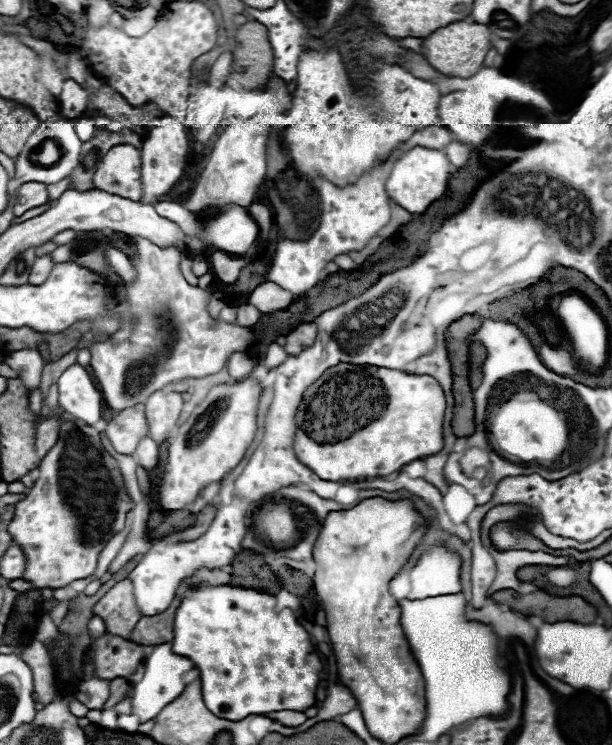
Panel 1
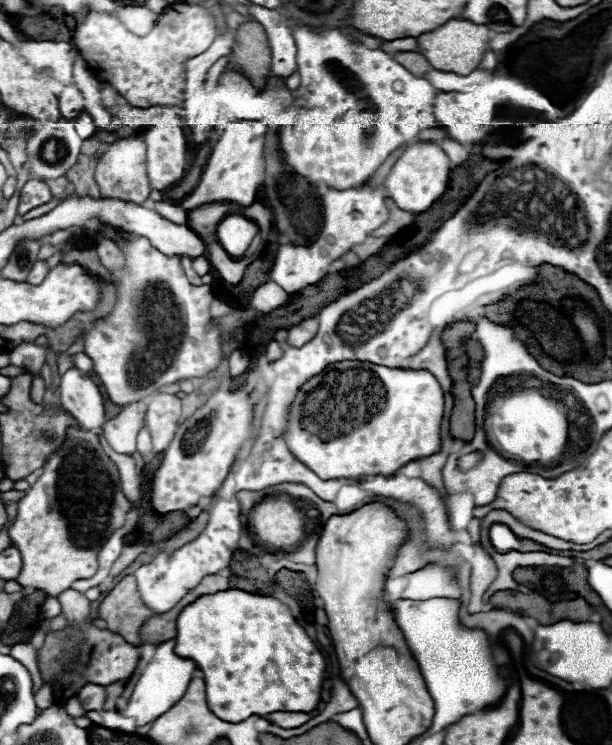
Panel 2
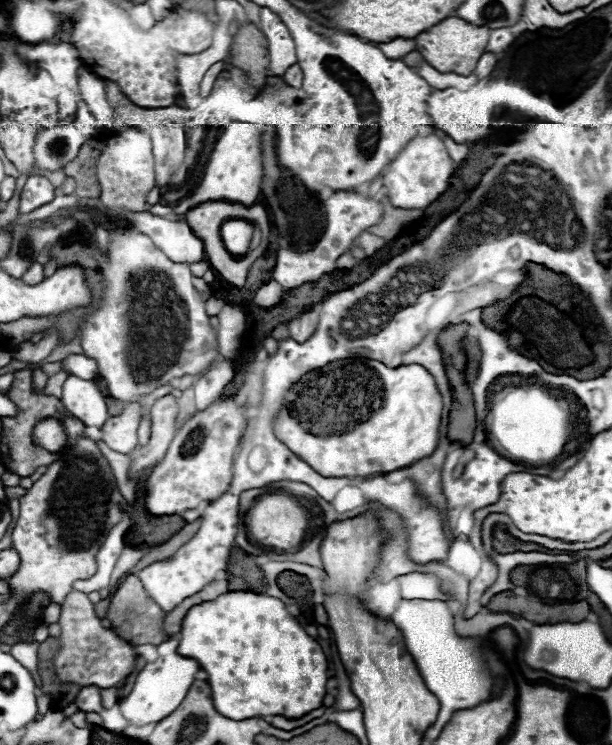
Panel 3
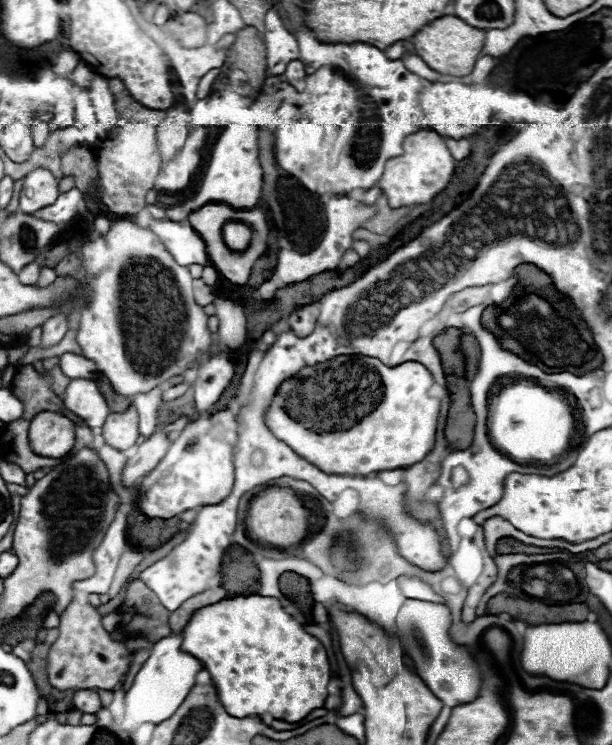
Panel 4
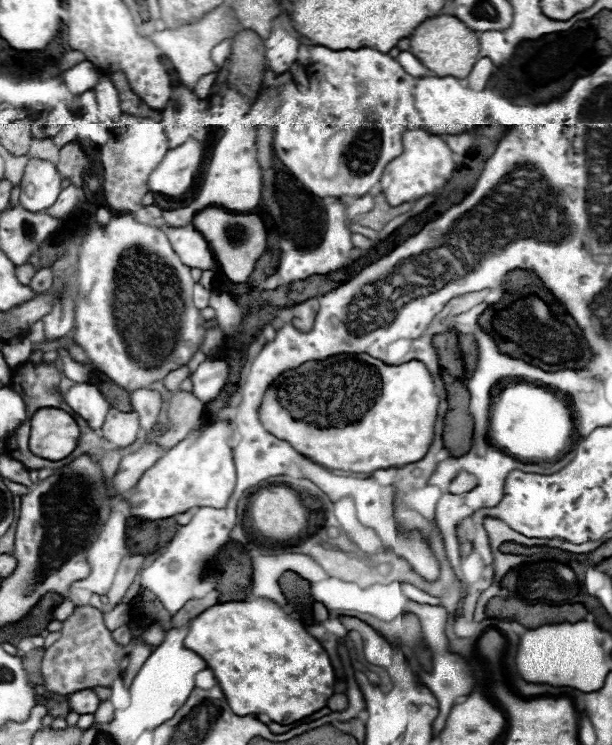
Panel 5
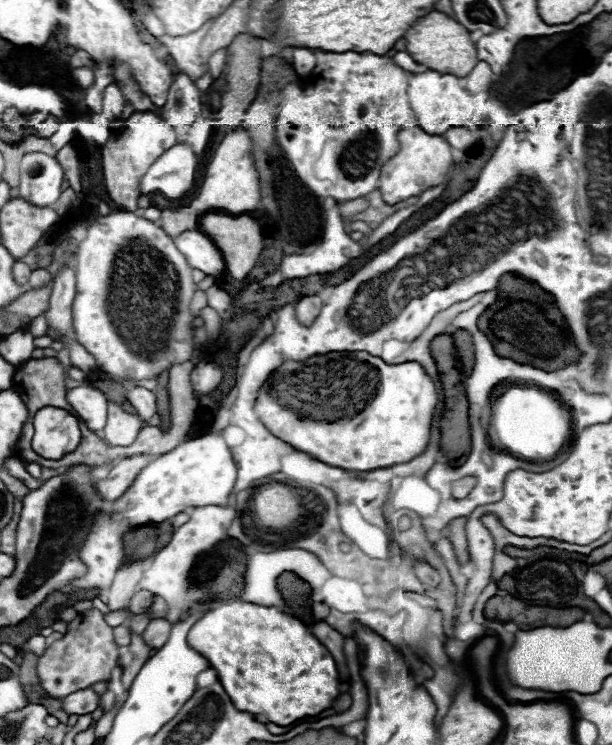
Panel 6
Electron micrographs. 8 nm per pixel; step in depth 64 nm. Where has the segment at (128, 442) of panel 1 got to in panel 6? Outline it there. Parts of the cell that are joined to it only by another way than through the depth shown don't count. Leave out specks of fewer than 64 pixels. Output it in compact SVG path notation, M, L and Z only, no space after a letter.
M114 402L108 404L108 420L102 434L110 446L130 446L136 440L140 428L142 424L136 414L124 412Z

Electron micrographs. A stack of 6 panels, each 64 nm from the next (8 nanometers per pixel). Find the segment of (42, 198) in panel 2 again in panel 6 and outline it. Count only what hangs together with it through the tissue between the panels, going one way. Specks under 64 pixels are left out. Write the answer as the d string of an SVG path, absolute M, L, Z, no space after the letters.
M26 152L20 160L20 196L36 206L52 206L62 192L64 172L54 156Z

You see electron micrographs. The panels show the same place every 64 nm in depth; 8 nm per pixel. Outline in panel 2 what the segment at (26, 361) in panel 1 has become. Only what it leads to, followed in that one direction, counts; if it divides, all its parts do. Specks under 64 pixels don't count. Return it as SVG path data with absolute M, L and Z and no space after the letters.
M20 344L10 352L10 364L24 366L30 374L40 374L40 368L46 362L46 348L38 344Z

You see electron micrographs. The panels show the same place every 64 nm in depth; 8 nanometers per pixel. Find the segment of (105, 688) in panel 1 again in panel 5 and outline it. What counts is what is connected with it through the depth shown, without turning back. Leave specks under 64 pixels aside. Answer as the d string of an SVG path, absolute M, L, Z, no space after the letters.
M80 690L70 694L68 702L70 702L70 710L76 714L94 714L100 704L100 698L92 690Z

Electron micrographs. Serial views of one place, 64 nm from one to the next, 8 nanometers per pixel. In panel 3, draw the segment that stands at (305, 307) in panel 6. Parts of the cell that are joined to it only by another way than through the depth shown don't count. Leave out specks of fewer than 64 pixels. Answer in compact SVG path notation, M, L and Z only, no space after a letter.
M312 308L308 312L304 312L302 316L294 318L288 322L288 328L290 328L290 336L296 340L296 342L304 342L308 340L314 330L318 326L318 308Z

